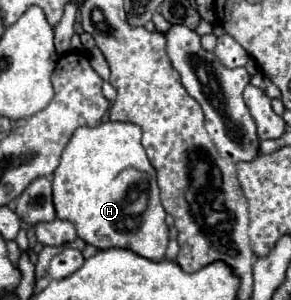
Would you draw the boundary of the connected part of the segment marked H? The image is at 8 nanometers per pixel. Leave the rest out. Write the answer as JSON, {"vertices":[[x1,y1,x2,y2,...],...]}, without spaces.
{"vertices":[[102,122,96,128,78,128,54,172,52,198,56,216,72,222,86,244,100,250,126,248,160,262,168,246,166,212,160,204,156,172,146,158,140,136,140,128,130,122]]}

